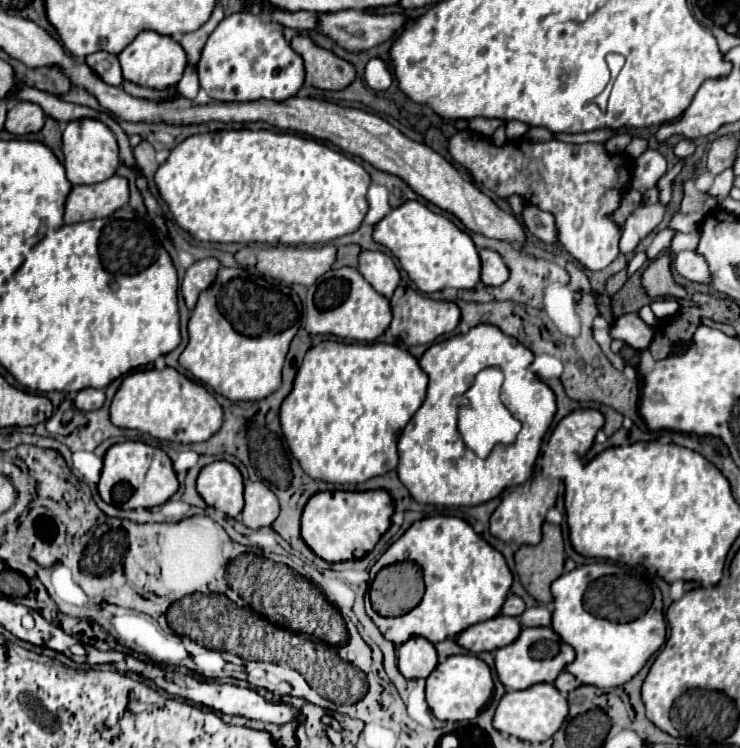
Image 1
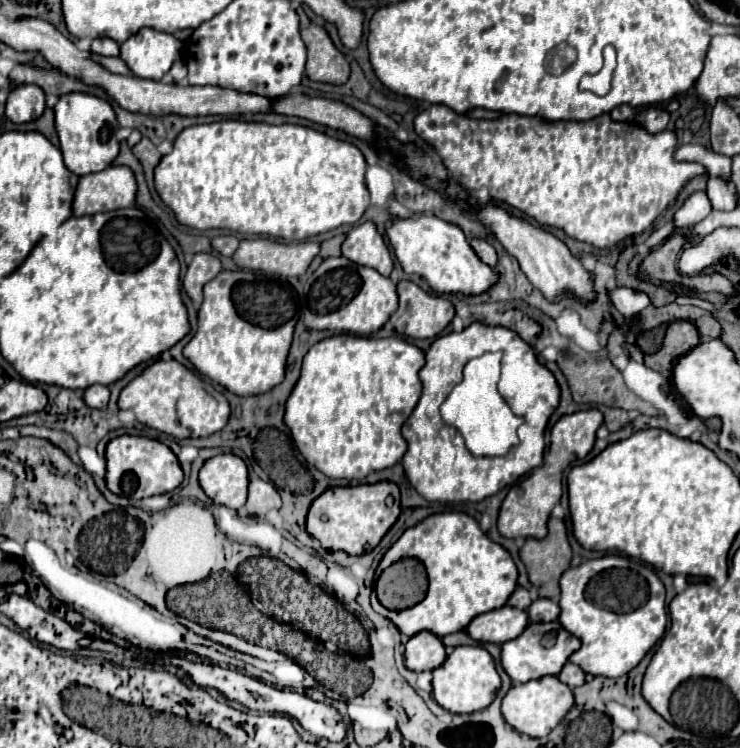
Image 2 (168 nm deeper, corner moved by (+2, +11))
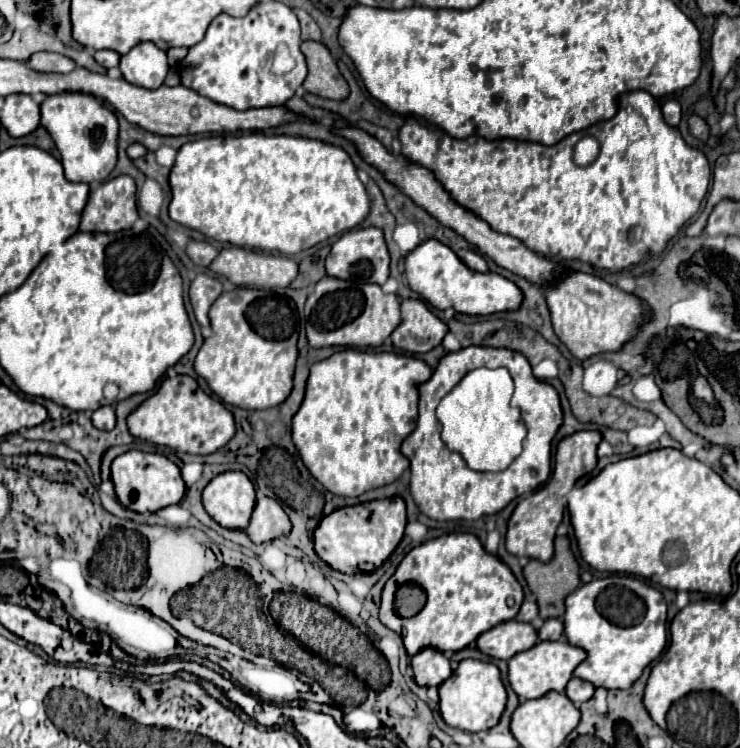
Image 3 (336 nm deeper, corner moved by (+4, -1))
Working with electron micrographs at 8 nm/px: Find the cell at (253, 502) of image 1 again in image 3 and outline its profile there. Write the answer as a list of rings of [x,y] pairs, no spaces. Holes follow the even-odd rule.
[[[257,498],[247,534],[255,544],[263,544],[275,538],[281,538],[291,532],[291,522],[285,510],[277,500]]]

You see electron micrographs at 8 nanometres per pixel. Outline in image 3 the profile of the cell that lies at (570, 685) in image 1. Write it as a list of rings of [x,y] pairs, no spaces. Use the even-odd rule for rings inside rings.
[[[571,678],[569,684],[567,684],[565,694],[571,698],[571,702],[573,702],[575,706],[581,706],[583,702],[587,702],[587,700],[593,698],[593,694],[595,694],[595,686],[593,686],[591,682],[581,680],[581,678]]]

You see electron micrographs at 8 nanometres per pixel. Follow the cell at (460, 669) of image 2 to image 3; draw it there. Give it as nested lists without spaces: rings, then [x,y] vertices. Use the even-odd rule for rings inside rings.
[[[463,660],[457,670],[439,686],[439,706],[443,720],[463,732],[481,732],[493,728],[507,704],[507,692],[501,682],[501,672],[491,662]]]

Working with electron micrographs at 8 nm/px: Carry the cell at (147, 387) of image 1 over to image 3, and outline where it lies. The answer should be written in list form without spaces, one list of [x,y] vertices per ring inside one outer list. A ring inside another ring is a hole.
[[[165,378],[159,392],[149,396],[129,418],[129,432],[151,444],[161,444],[189,454],[213,454],[235,436],[233,414],[213,396],[209,396],[195,378]]]

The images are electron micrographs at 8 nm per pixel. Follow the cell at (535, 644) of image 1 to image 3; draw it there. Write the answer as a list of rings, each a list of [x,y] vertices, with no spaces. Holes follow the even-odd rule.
[[[557,640],[557,642],[539,642],[533,648],[515,654],[509,660],[509,684],[511,688],[517,692],[519,700],[533,700],[533,698],[541,698],[547,692],[555,690],[555,692],[565,692],[567,682],[573,676],[573,670],[587,658],[585,650],[571,646],[569,642]]]

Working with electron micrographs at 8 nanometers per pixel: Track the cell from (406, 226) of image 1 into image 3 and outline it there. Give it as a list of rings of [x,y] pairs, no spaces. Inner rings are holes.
[[[437,240],[421,242],[413,252],[409,252],[409,256],[403,258],[403,270],[409,288],[439,310],[453,308],[455,312],[467,316],[487,316],[495,312],[517,310],[523,302],[523,292],[511,280],[493,272],[481,274],[467,268],[449,246]]]

